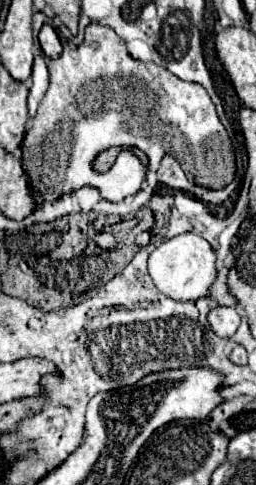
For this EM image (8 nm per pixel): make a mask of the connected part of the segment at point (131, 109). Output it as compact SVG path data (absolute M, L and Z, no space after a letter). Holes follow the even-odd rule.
M99 23L87 25L87 29L85 29L85 39L83 39L83 43L81 43L79 47L63 51L61 57L57 57L57 59L45 57L45 61L47 61L47 67L49 67L51 83L49 83L49 89L47 89L47 95L43 97L43 103L39 103L39 109L37 109L37 115L33 117L33 121L31 121L31 127L27 129L27 135L25 135L25 141L23 141L25 149L23 149L23 157L21 157L23 169L25 169L25 173L29 175L29 183L31 183L31 189L33 189L35 195L49 195L49 193L53 193L53 191L57 191L57 193L71 193L71 191L81 189L81 187L85 187L85 185L93 185L93 187L101 189L101 195L103 195L103 199L107 199L107 201L121 201L123 197L135 195L135 193L141 189L143 169L141 169L141 173L139 173L139 171L131 171L131 169L129 169L129 171L127 171L127 169L119 169L119 171L117 171L117 169L111 167L107 173L101 173L101 175L99 175L99 173L95 173L95 171L91 169L91 161L93 161L103 149L107 149L107 147L111 147L111 145L119 145L119 147L139 147L139 149L147 151L147 155L149 155L149 163L147 163L145 169L157 169L161 157L165 155L165 149L163 149L161 139L163 139L163 141L167 139L167 153L175 155L175 159L177 159L177 161L181 163L181 167L193 177L193 181L195 181L197 185L207 187L207 189L221 189L221 187L225 187L227 183L233 181L233 177L235 177L235 153L233 153L233 145L231 145L231 139L229 139L225 127L221 125L221 121L219 121L219 117L217 117L217 111L215 111L213 101L211 101L211 97L209 97L209 93L205 91L203 85L183 81L183 79L179 79L177 75L173 75L171 71L167 71L163 65L157 65L157 63L153 63L153 61L137 61L137 59L133 59L133 57L129 55L127 47L125 47L125 41L123 41L111 27L99 25ZM153 115L155 115L155 119L159 119L161 139L157 139L155 125L153 125L153 121L149 121L149 119L153 119Z

